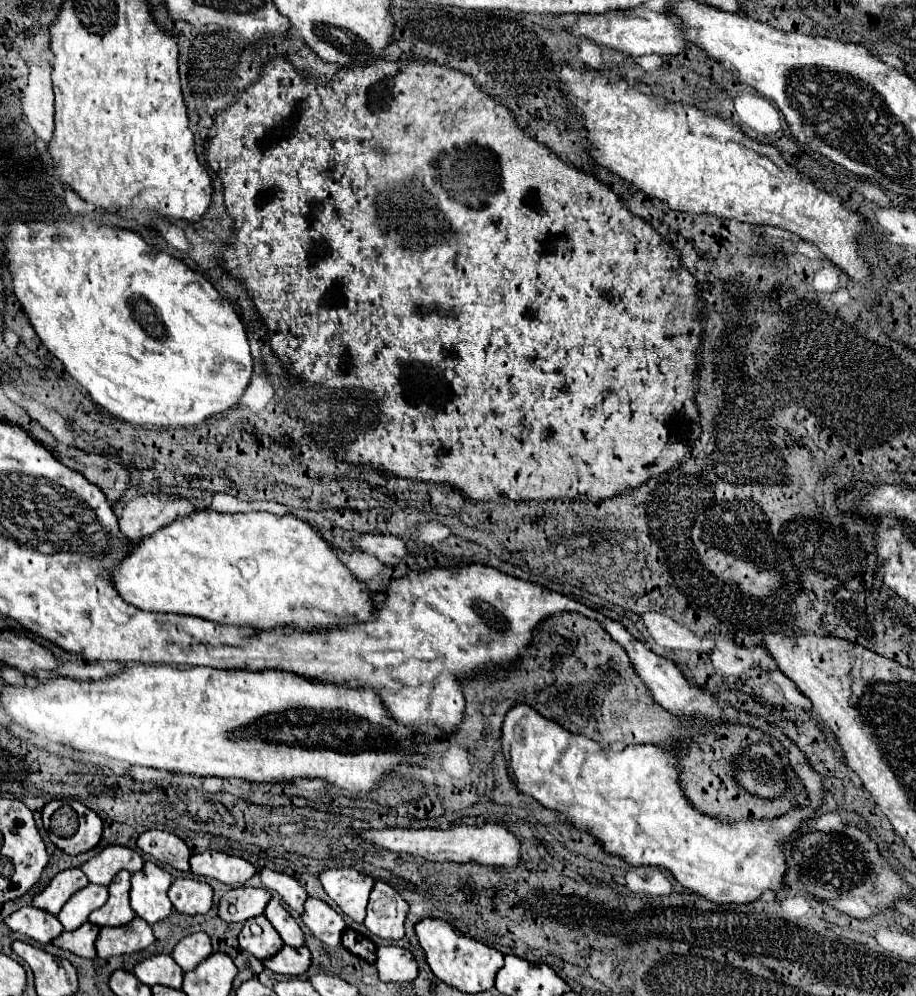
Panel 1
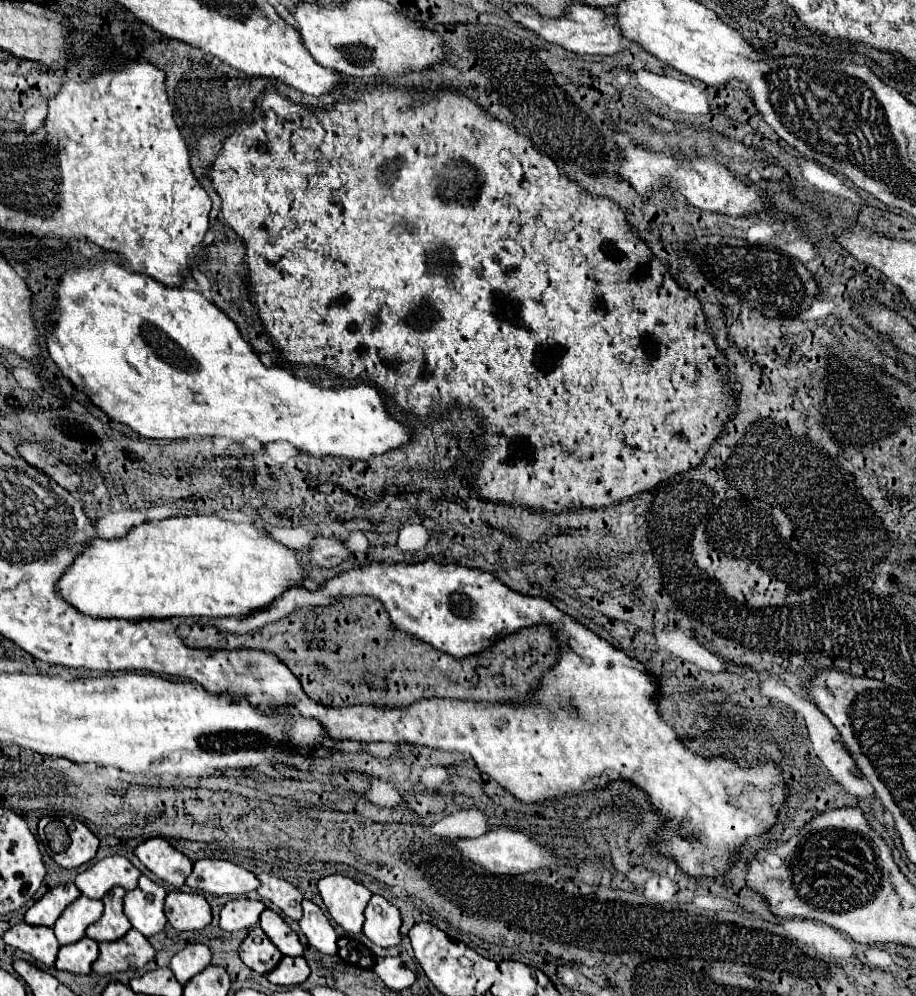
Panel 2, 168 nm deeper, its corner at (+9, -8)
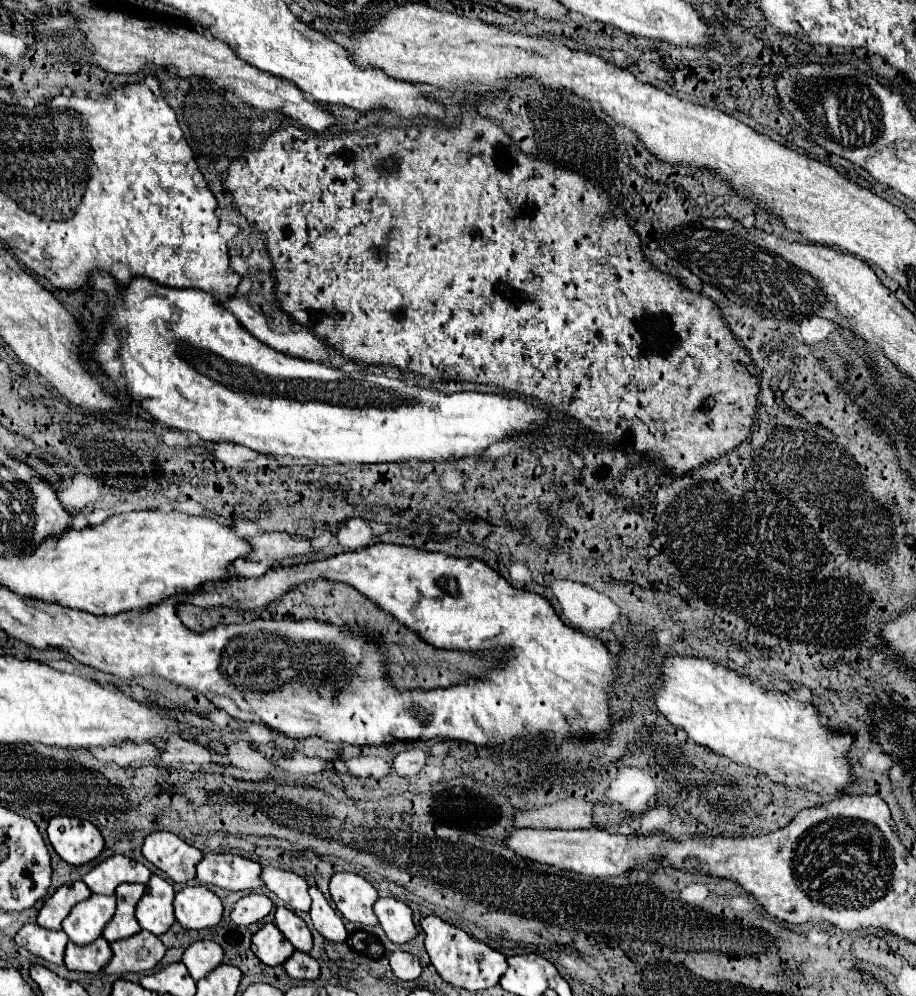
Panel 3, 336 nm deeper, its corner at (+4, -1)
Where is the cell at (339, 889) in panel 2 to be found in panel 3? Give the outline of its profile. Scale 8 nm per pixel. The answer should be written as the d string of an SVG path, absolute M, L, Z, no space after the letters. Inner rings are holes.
M339 872L331 878L329 892L337 910L357 924L379 924L373 904L377 902L377 890L361 876L351 872Z

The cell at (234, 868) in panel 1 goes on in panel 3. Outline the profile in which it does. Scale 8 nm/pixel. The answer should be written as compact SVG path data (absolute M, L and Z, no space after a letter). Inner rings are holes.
M207 854L197 864L197 880L223 890L255 890L261 882L261 866L233 854Z

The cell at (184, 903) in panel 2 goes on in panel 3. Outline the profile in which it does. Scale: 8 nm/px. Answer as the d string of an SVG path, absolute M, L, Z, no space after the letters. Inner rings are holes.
M185 886L175 896L175 916L187 930L211 928L223 918L223 904L219 896L205 886Z

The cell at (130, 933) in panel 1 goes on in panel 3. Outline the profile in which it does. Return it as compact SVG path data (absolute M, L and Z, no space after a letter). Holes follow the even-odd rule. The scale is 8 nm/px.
M141 930L139 934L121 942L113 942L111 948L113 960L105 966L107 974L153 970L167 952L163 942L147 930Z

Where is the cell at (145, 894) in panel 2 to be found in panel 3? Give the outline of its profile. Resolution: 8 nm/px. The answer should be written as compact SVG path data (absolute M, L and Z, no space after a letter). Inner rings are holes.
M153 874L147 884L145 896L137 904L137 920L141 928L149 930L155 936L165 934L175 922L173 898L175 898L173 886L161 876Z

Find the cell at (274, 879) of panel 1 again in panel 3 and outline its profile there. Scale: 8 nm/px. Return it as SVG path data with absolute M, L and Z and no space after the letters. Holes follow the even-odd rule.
M265 866L261 878L267 890L271 890L277 898L281 898L287 908L291 908L293 912L309 912L311 896L307 892L305 878L273 866Z

